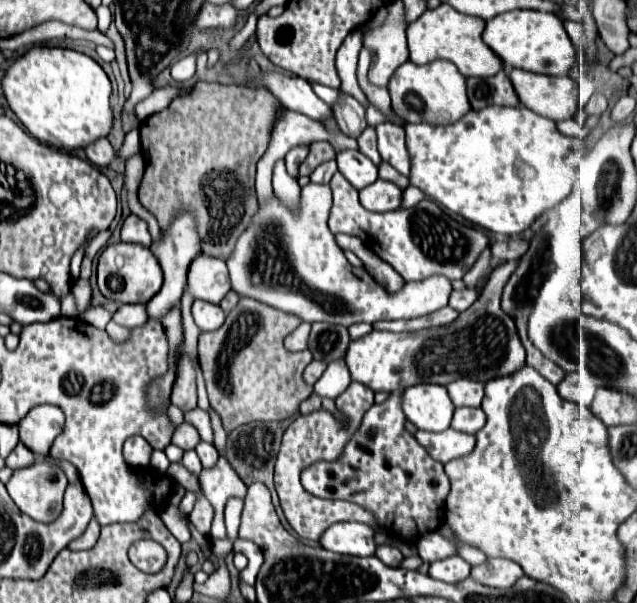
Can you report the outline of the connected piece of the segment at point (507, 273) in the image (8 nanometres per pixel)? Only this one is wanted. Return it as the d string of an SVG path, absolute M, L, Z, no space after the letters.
M519 259L505 261L495 267L481 297L449 325L417 333L371 331L369 335L353 341L345 355L351 379L367 385L375 393L391 393L417 383L449 385L463 377L487 383L489 379L503 377L519 369L519 365L525 363L525 349L519 341L515 321L501 309L503 287L517 267Z

